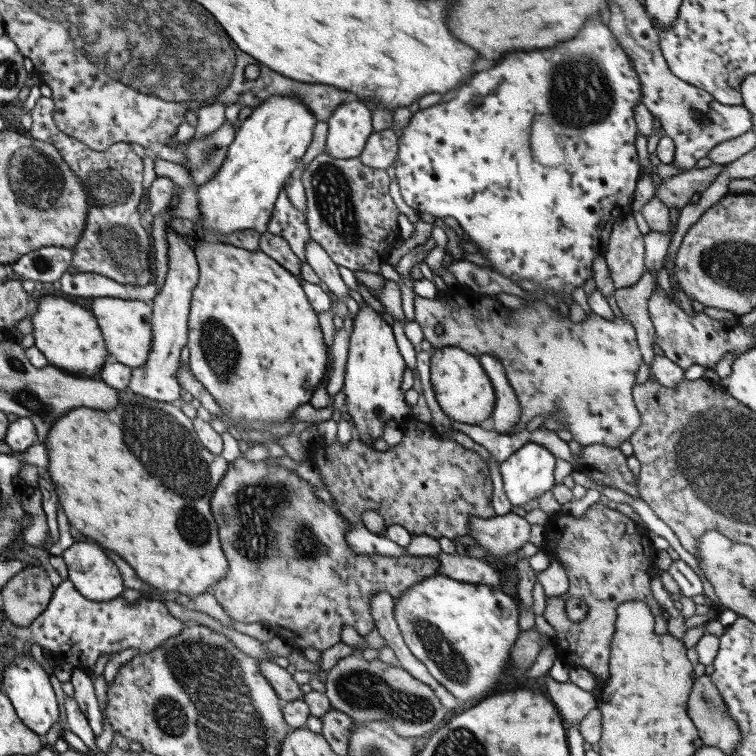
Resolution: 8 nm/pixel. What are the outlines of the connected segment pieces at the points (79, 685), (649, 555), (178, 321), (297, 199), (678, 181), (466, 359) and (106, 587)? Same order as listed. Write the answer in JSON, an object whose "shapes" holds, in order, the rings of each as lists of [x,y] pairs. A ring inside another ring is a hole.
{"shapes":[[[[75,668],[71,674],[71,686],[73,686],[73,700],[77,702],[79,710],[87,718],[93,736],[99,738],[103,734],[103,714],[101,714],[101,708],[99,708],[97,698],[95,698],[93,680],[89,680],[81,672],[81,668]]],[[[605,500],[589,506],[585,518],[559,516],[555,518],[557,532],[567,542],[557,542],[559,560],[569,578],[569,590],[559,598],[545,598],[543,618],[547,624],[555,628],[555,652],[557,658],[565,664],[573,662],[581,668],[589,670],[593,678],[601,684],[609,680],[609,654],[611,640],[615,634],[617,606],[623,602],[639,600],[645,602],[655,616],[655,634],[665,636],[667,622],[663,618],[663,610],[651,592],[651,574],[655,552],[647,540],[647,530],[635,524],[631,518],[623,516],[619,510],[609,510]],[[571,598],[581,600],[587,606],[587,614],[583,620],[569,620],[567,602]]],[[[167,230],[167,260],[169,260],[169,264],[167,264],[167,276],[165,276],[163,288],[153,298],[151,354],[147,358],[147,364],[143,364],[143,368],[133,370],[127,390],[137,396],[149,398],[149,400],[177,404],[179,396],[181,396],[181,384],[177,382],[177,372],[181,366],[179,350],[187,346],[187,320],[189,320],[193,288],[199,282],[199,266],[197,266],[189,238],[169,232],[169,230]]],[[[317,120],[317,124],[311,130],[311,144],[307,146],[307,150],[305,150],[299,166],[295,168],[295,172],[291,172],[291,176],[287,178],[287,182],[283,186],[283,192],[287,194],[287,200],[299,212],[305,212],[305,194],[303,194],[305,190],[303,190],[303,184],[301,184],[301,174],[303,174],[303,170],[307,168],[307,164],[315,156],[319,156],[319,154],[325,152],[325,140],[327,140],[325,136],[327,136],[327,122],[319,122]]],[[[711,166],[711,168],[703,168],[703,170],[685,170],[679,176],[673,176],[661,184],[655,186],[655,194],[653,198],[657,198],[667,210],[681,210],[683,206],[689,204],[691,196],[695,192],[701,194],[701,190],[705,190],[709,184],[715,182],[715,178],[719,176],[719,172],[723,172],[723,166]]],[[[443,346],[439,350],[433,350],[433,356],[429,360],[429,374],[433,396],[441,412],[449,416],[451,422],[487,428],[495,408],[495,388],[477,356],[455,346]]],[[[93,540],[73,542],[61,554],[67,566],[67,578],[79,594],[91,602],[105,602],[121,596],[121,578],[115,564]]]]}

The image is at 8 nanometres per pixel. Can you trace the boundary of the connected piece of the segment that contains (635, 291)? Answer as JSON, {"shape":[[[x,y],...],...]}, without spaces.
{"shape":[[[643,274],[637,280],[637,284],[613,292],[613,300],[617,302],[617,306],[623,312],[625,320],[635,330],[641,358],[649,366],[651,366],[651,360],[655,358],[655,354],[651,350],[651,344],[655,342],[653,324],[651,324],[649,312],[647,312],[647,300],[649,300],[651,292],[653,292],[653,276],[651,274]]]}

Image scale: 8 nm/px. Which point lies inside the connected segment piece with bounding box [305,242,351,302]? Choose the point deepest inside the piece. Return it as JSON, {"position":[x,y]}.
{"position":[339,286]}

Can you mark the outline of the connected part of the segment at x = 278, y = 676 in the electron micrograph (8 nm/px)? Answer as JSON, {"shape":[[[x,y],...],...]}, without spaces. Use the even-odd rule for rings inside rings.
{"shape":[[[259,662],[261,676],[267,680],[267,684],[273,688],[277,698],[287,704],[287,702],[305,702],[305,694],[301,692],[301,686],[293,682],[293,676],[287,674],[287,670],[279,668],[275,662]]]}

